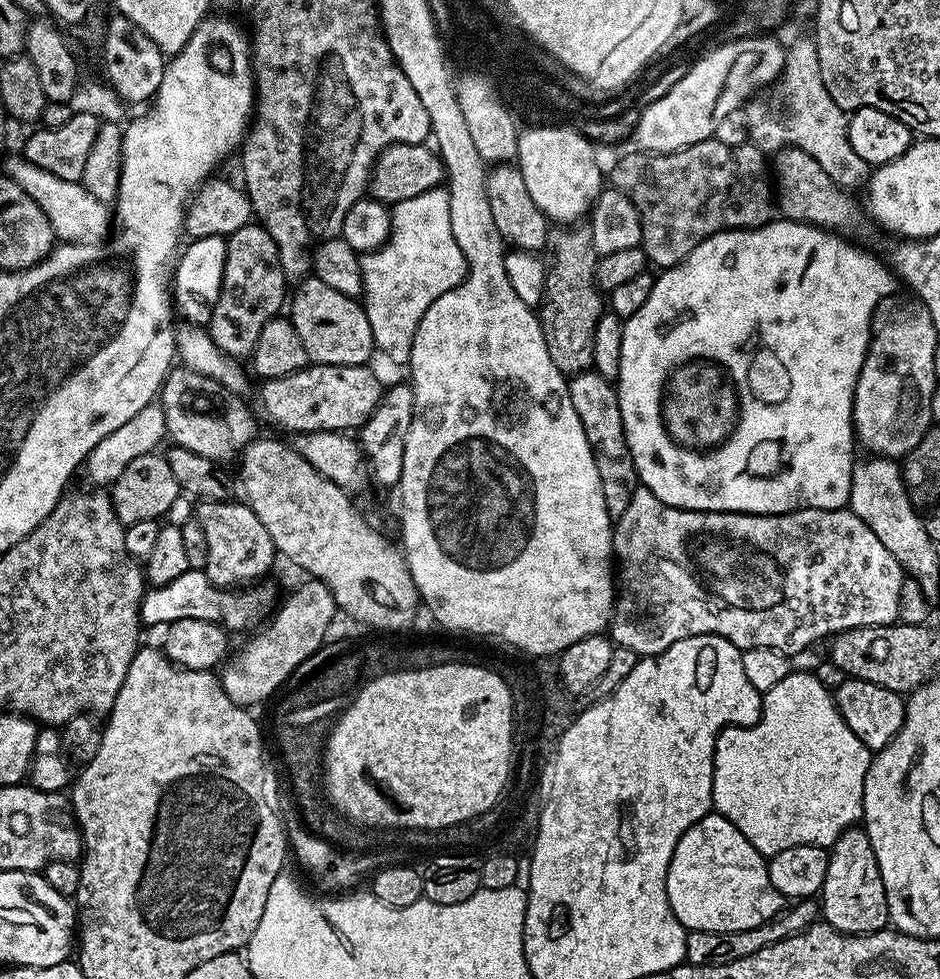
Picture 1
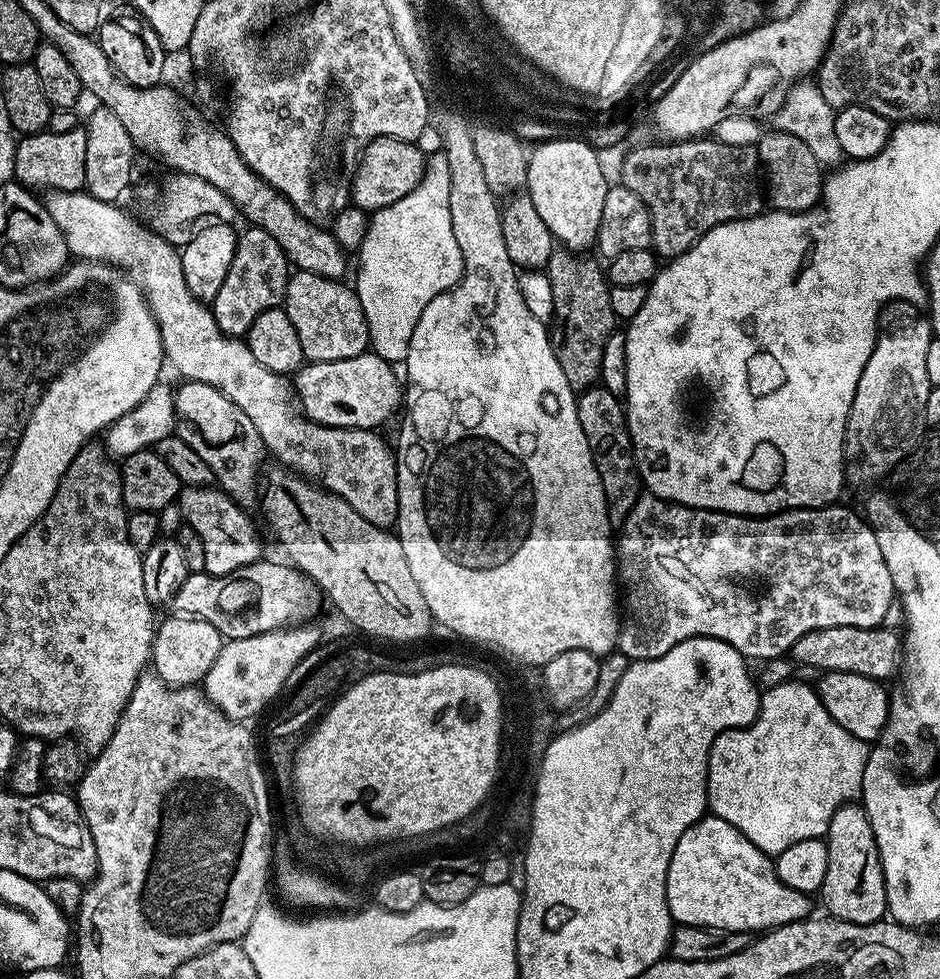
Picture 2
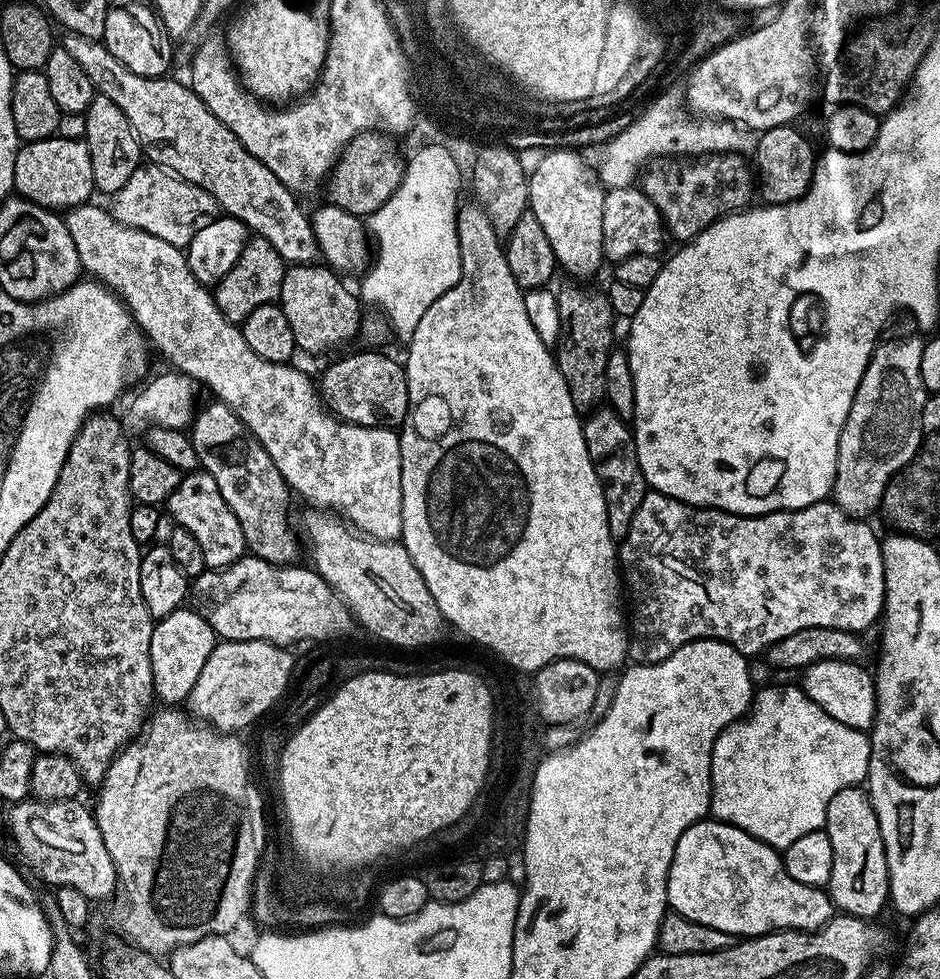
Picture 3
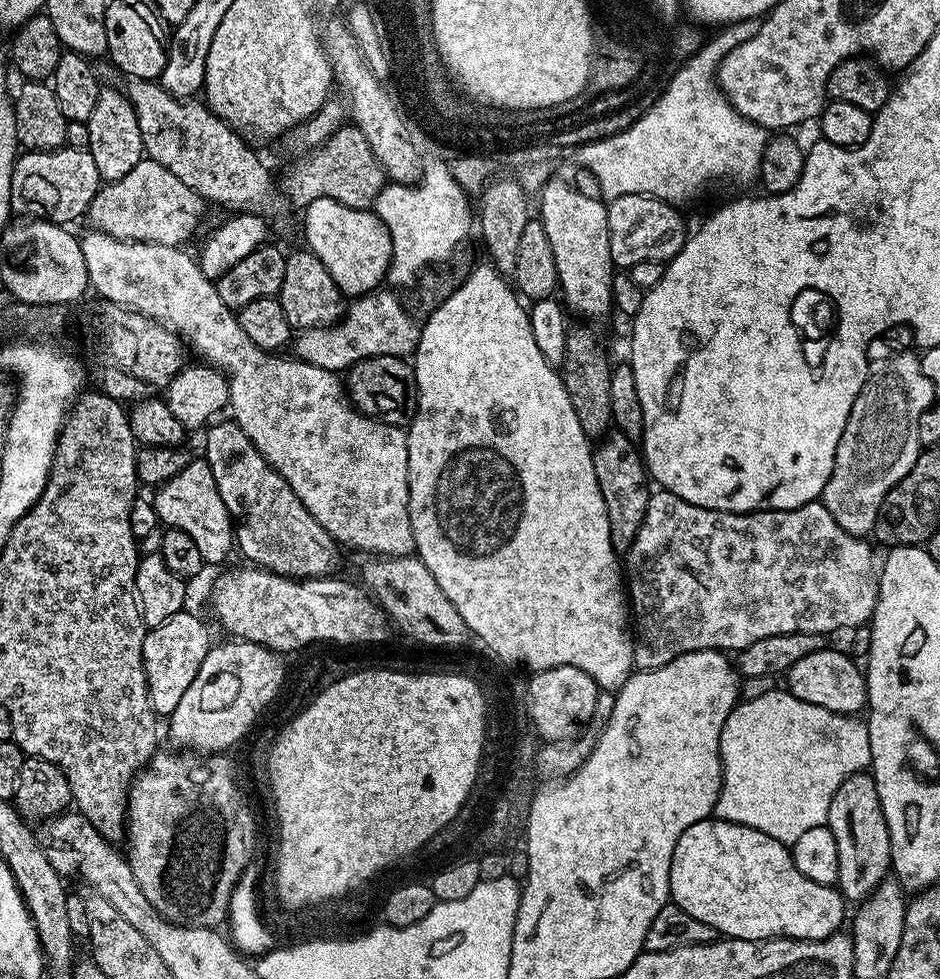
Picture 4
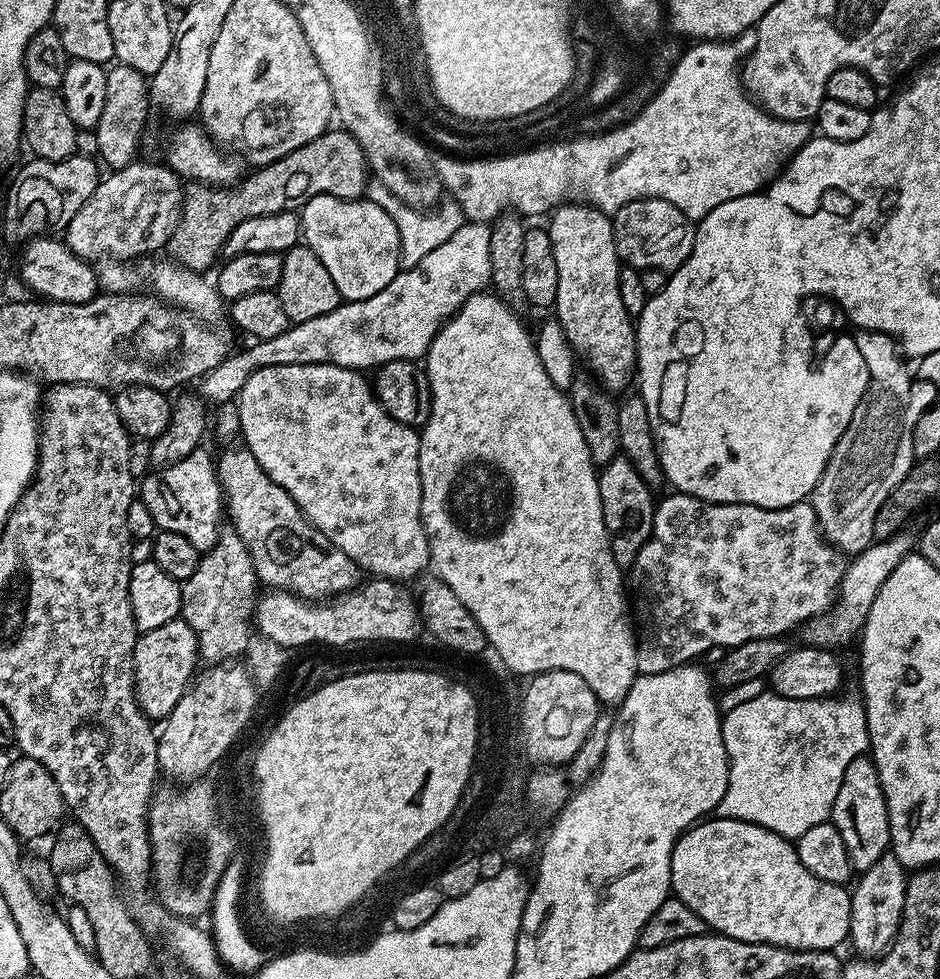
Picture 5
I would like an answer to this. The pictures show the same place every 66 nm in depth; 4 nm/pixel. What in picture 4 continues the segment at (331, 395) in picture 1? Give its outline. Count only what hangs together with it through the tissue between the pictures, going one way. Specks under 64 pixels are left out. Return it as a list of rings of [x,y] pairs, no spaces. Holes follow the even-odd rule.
[[[375,356],[353,364],[346,373],[346,395],[353,408],[384,424],[407,426],[416,412],[416,370],[405,357]]]

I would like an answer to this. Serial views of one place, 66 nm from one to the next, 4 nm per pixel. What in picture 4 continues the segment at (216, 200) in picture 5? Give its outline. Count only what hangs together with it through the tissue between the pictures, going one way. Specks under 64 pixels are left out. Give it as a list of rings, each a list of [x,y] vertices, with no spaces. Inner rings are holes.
[[[341,126],[325,144],[301,156],[304,157],[294,161],[284,172],[288,181],[282,184],[282,188],[289,205],[306,206],[318,198],[330,198],[334,202],[342,202],[342,206],[371,209],[384,189],[386,177],[382,166],[378,158],[374,158],[374,150],[370,150],[366,134],[355,126]]]

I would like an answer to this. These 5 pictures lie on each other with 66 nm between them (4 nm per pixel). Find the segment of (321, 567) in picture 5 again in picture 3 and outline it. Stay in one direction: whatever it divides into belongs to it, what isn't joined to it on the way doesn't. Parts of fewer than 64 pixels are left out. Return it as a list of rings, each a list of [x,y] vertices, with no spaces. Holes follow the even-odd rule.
[[[212,402],[197,411],[190,425],[190,439],[199,467],[209,472],[226,498],[226,506],[234,510],[247,551],[271,564],[295,565],[300,556],[302,540],[297,529],[288,521],[288,483],[266,450],[252,436],[252,432],[234,414],[230,405]]]

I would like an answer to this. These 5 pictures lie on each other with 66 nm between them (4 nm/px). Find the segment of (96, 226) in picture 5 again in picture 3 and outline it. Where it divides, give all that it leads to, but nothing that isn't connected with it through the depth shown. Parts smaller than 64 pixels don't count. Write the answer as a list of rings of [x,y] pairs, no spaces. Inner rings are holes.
[[[151,162],[141,163],[134,174],[130,174],[130,182],[126,182],[122,190],[111,193],[110,200],[110,211],[119,224],[154,234],[154,238],[162,238],[162,242],[170,242],[181,250],[187,249],[202,226],[210,226],[210,222],[221,215],[219,204],[209,192]]]

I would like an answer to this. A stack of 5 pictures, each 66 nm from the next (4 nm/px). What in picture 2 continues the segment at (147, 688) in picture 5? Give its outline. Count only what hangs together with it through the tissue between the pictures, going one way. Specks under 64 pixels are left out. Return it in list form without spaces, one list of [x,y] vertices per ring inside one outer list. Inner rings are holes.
[[[179,614],[169,617],[161,624],[159,621],[152,637],[151,667],[157,676],[161,676],[173,688],[199,685],[210,666],[214,666],[214,658],[218,658],[226,641],[218,630],[214,630],[214,626],[210,626],[210,622]]]

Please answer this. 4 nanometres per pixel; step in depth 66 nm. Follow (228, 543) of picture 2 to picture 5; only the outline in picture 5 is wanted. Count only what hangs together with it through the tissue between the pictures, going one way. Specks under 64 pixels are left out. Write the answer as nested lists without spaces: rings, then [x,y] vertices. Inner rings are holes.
[[[207,447],[196,448],[182,462],[174,462],[169,468],[159,469],[156,476],[148,476],[138,488],[139,499],[143,500],[146,510],[154,518],[157,529],[161,532],[182,534],[182,538],[190,538],[196,549],[209,552],[220,536],[220,510],[222,514],[222,489],[220,477],[216,475],[216,460],[206,450]]]

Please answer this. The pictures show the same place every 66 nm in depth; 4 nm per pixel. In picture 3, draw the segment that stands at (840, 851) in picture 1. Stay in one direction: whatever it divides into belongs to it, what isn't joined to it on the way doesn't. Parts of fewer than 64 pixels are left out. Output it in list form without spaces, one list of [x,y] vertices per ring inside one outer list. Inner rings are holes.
[[[857,786],[838,790],[826,806],[826,822],[823,831],[830,838],[834,849],[834,870],[830,870],[830,882],[826,886],[833,909],[846,916],[876,918],[888,899],[888,863],[886,846],[882,842],[882,830],[878,826],[878,814],[870,802],[867,791]]]

